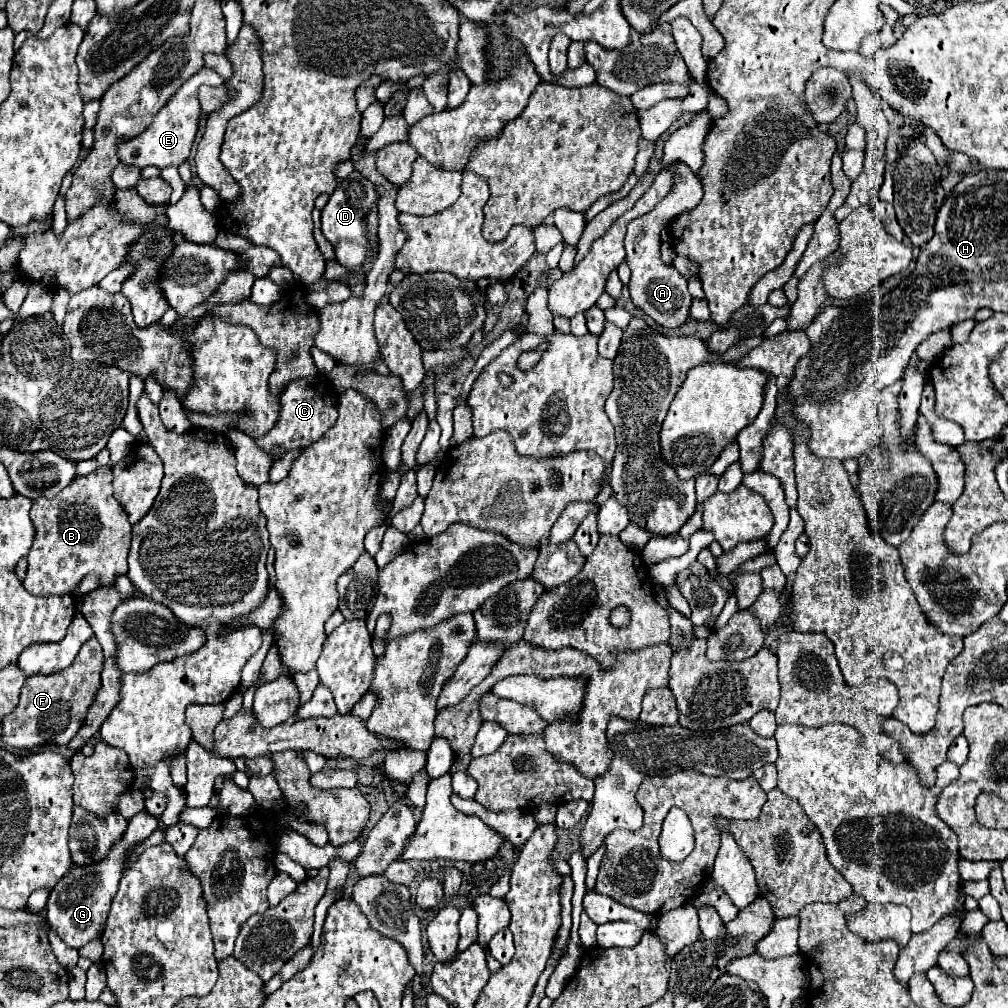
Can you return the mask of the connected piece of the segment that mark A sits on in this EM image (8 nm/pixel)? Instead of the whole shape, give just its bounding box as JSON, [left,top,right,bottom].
[624,162,702,328]

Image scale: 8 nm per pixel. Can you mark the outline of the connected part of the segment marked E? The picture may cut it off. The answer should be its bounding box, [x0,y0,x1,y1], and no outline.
[118,67,224,168]

